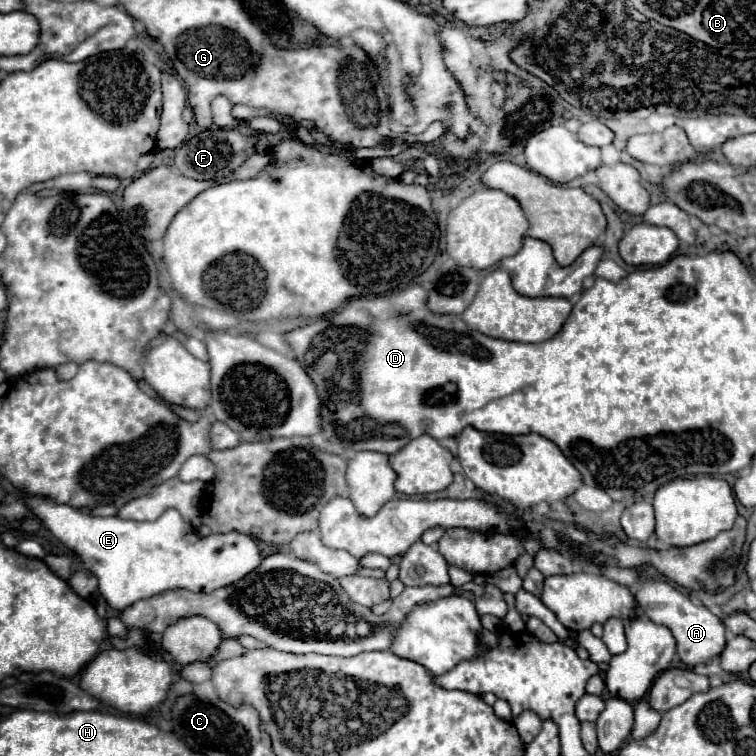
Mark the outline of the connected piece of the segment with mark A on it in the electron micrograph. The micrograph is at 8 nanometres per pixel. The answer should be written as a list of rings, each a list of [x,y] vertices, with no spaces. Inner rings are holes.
[[[640,575],[638,581],[640,581],[640,589],[634,593],[634,601],[638,609],[644,615],[648,615],[648,619],[652,619],[654,623],[662,623],[672,631],[678,647],[678,657],[684,665],[694,667],[722,653],[722,647],[726,645],[726,629],[710,609],[706,609],[704,605],[696,605],[686,593],[674,589],[666,581],[652,579],[646,575]]]

